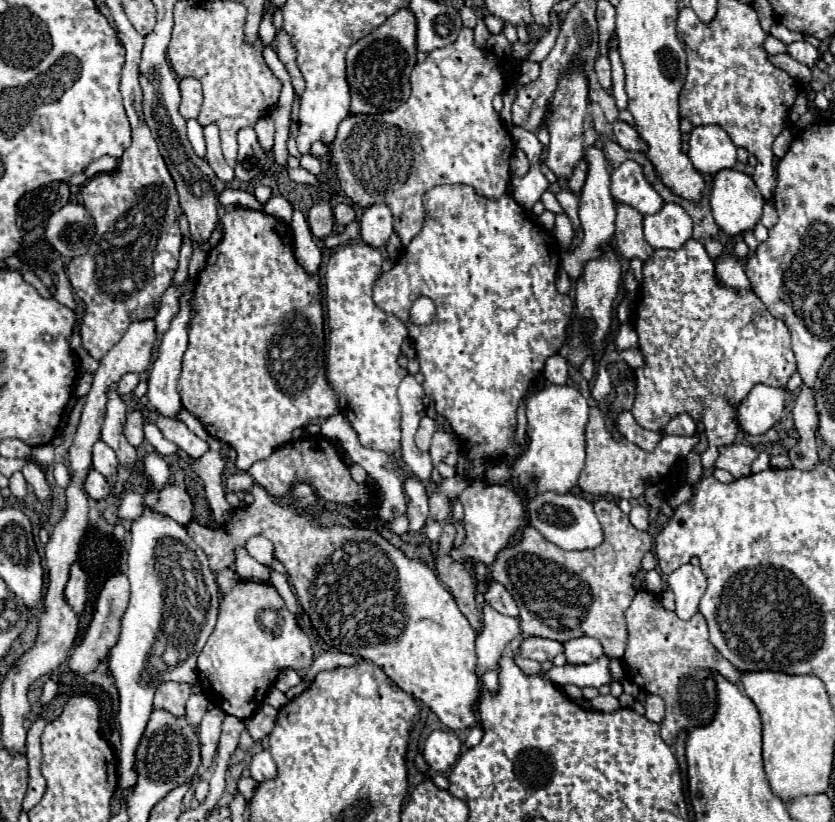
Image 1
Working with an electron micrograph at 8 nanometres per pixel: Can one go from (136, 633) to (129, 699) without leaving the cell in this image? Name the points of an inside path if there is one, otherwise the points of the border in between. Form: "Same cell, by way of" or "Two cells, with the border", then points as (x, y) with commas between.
Same cell, by way of (131, 666)

